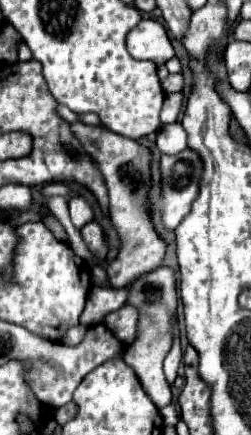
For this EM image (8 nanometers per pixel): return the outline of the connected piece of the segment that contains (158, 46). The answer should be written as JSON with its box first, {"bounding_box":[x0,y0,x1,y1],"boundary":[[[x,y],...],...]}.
{"bounding_box":[128,18,175,65],"boundary":[[[144,18],[128,34],[130,55],[137,60],[152,60],[156,65],[165,64],[175,56],[174,48],[166,34],[162,22],[154,18]]]}

